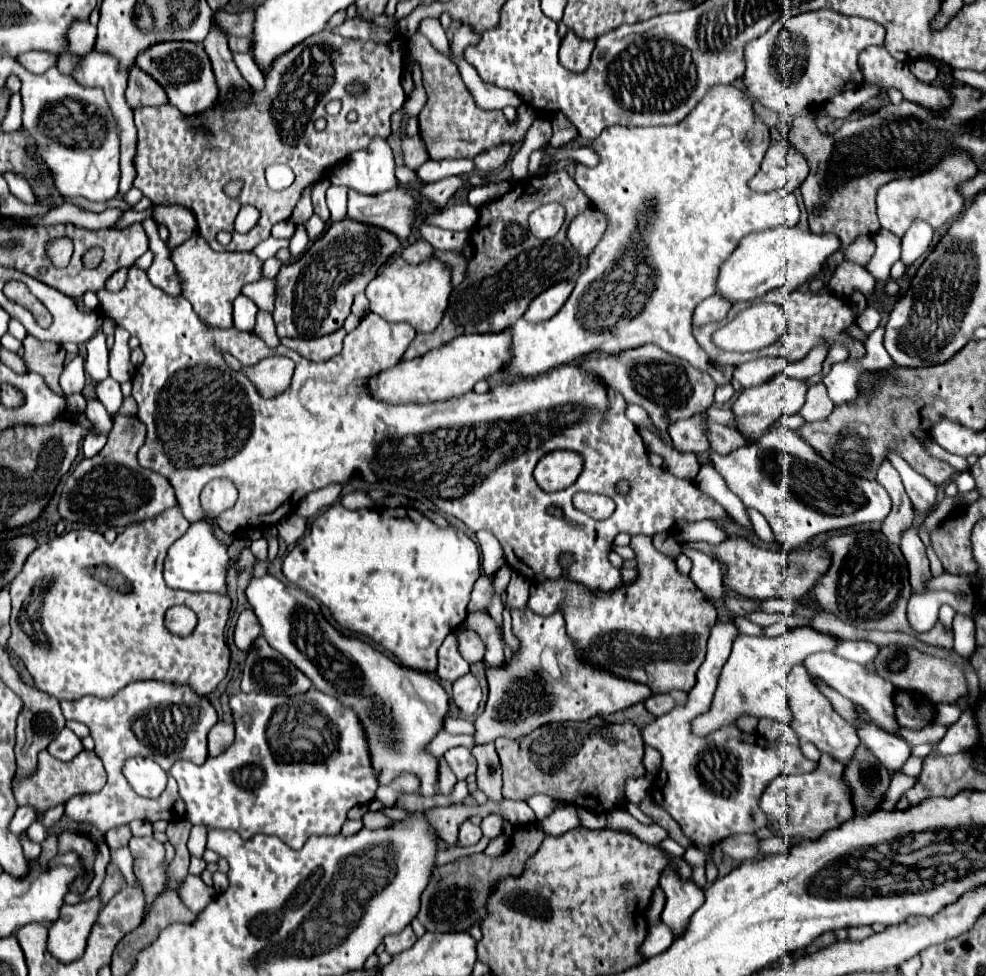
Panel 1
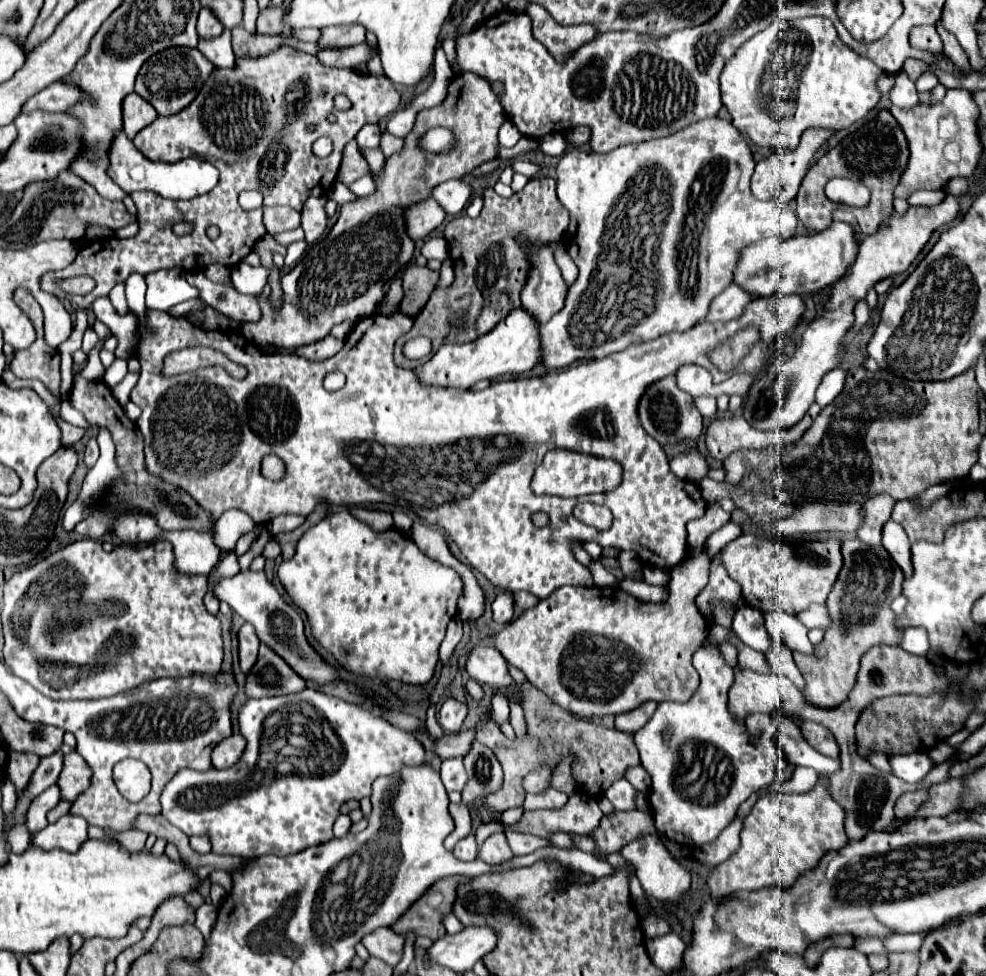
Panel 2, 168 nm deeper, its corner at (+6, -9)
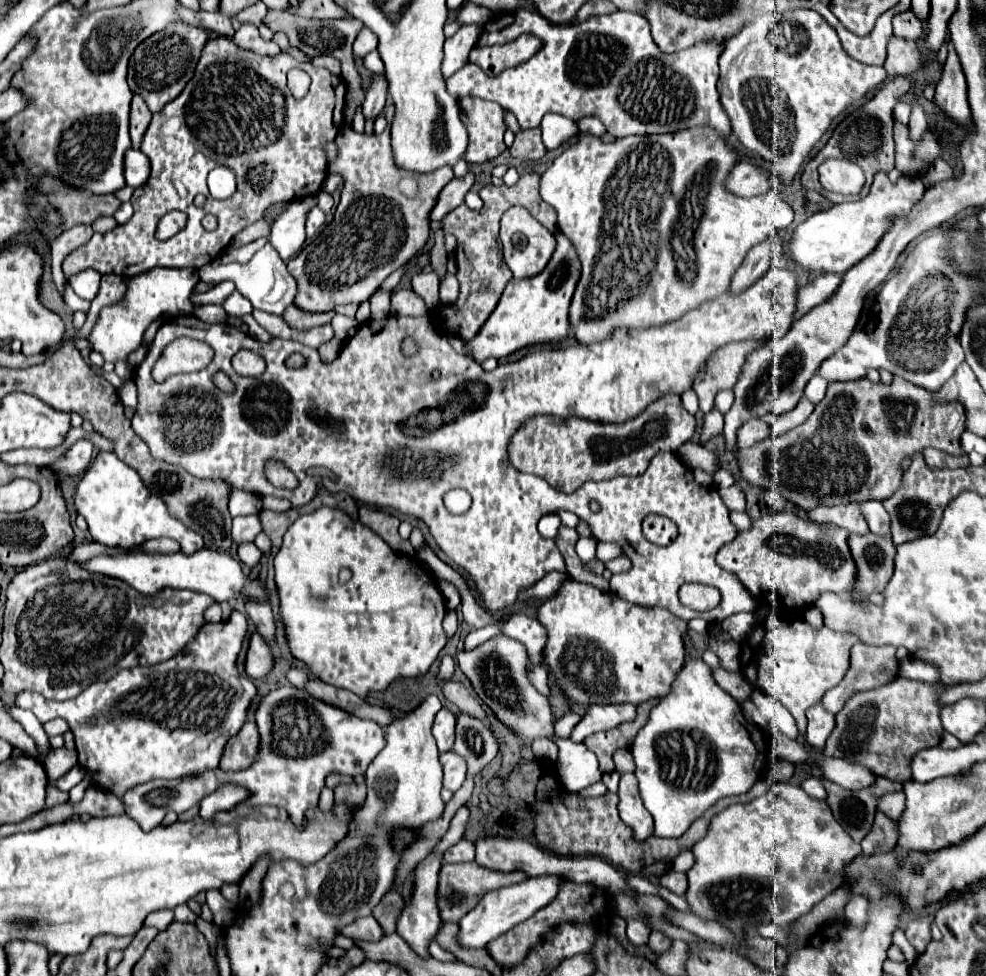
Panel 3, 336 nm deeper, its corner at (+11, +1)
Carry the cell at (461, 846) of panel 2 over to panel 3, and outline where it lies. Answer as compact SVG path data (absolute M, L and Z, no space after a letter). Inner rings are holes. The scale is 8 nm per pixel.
M461 839L459 843L455 843L443 855L443 863L467 863L473 859L475 859L475 845L467 839Z

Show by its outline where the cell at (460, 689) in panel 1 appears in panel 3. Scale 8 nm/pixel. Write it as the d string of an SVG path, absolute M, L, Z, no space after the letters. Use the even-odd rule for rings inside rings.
M441 709L435 715L435 723L433 723L433 737L437 743L437 749L441 753L449 751L453 747L455 741L455 715L447 709Z

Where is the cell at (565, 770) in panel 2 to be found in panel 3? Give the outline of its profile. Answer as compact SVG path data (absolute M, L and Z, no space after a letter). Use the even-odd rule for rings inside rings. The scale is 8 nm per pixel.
M627 703L625 705L591 705L589 711L585 713L585 717L573 729L571 739L575 743L581 743L585 737L589 737L593 733L611 729L611 727L603 727L603 725L617 727L631 719L635 719L635 705L627 705Z

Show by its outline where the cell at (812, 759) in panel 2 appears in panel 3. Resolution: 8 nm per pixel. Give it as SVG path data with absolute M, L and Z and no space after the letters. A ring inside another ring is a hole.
M811 749L811 755L813 755L813 761L817 759L821 763L825 777L845 789L859 791L861 787L869 787L869 783L873 783L875 779L875 773L863 765L847 763L843 759L825 759L823 753L817 749Z

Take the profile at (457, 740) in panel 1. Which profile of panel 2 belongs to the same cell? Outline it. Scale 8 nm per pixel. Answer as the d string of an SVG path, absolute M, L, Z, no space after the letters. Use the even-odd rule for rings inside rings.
M304 689L304 691L296 693L296 695L286 695L286 697L248 699L238 711L238 727L240 727L240 733L246 737L246 749L244 749L244 755L238 759L236 765L232 765L230 769L208 769L208 771L202 771L202 773L194 771L194 769L180 769L170 779L170 783L164 787L164 793L160 797L162 815L172 825L182 829L186 835L206 835L210 839L210 843L212 843L212 853L218 853L218 855L236 855L236 857L244 857L244 859L254 859L254 857L272 853L272 855L286 857L286 855L302 851L304 847L326 843L326 841L330 841L334 837L332 835L332 825L334 825L336 817L340 815L340 805L342 803L346 803L350 799L360 801L364 797L370 797L372 781L376 777L380 777L380 775L400 773L400 769L404 765L418 767L418 765L426 763L426 751L422 749L422 743L414 737L414 733L402 731L402 729L390 725L388 721L384 721L380 715L374 715L368 709L362 709L362 707L358 707L354 703L342 701L338 697L332 697L332 695L316 691L316 689Z

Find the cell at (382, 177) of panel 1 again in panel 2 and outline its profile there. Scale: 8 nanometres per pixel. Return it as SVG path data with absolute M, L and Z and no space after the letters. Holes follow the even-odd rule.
M364 125L356 135L358 149L378 149L380 145L380 127L378 125Z

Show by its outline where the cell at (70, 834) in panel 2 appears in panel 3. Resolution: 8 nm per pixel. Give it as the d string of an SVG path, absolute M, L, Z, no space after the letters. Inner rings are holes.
M87 773L85 777L83 777L83 781L79 783L79 785L75 785L71 791L69 791L69 795L71 795L71 799L69 799L69 803L79 803L81 799L83 799L83 795L85 795L85 789L91 785L91 775Z

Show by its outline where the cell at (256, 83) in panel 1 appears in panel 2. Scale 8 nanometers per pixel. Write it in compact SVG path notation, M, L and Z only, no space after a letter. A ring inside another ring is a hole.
M226 29L224 35L216 37L216 39L200 39L198 49L216 65L222 69L232 69L236 65L236 57L232 53L232 45L230 45L230 31Z

